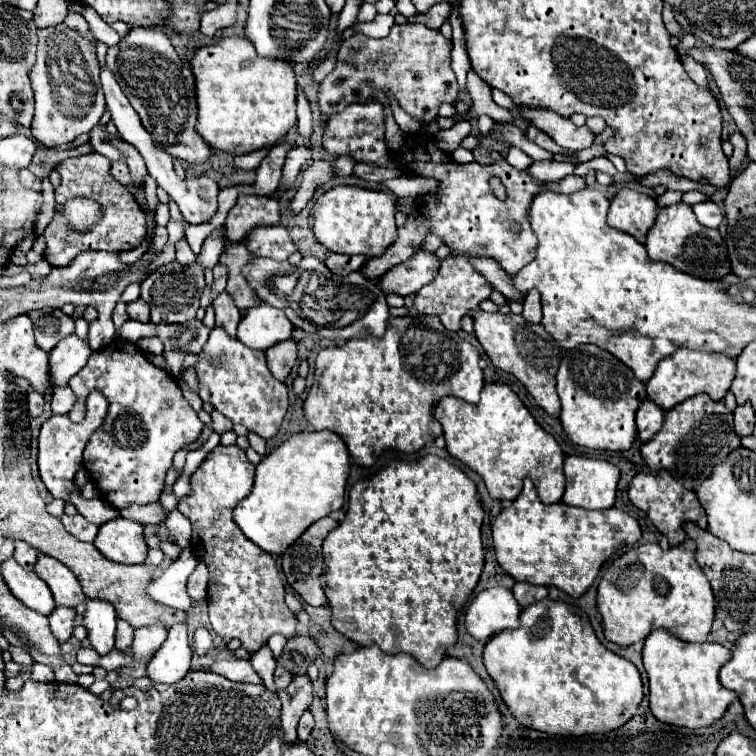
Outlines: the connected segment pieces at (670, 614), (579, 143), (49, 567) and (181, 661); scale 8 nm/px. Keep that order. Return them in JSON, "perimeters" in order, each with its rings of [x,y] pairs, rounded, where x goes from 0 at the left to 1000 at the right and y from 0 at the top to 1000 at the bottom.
{"perimeters":[[[[906,713],[901,721],[888,724],[882,729],[877,729],[869,718],[856,718],[856,721],[845,721],[829,731],[824,731],[821,737],[816,737],[800,755],[798,766],[792,769],[790,803],[798,816],[800,843],[824,856],[851,848],[864,832],[882,832],[890,840],[901,843],[903,848],[933,851],[935,840],[940,835],[940,827],[943,827],[943,816],[946,816],[943,779],[940,779],[930,753],[925,753],[925,745],[919,742],[919,716],[917,713]]],[[[692,144],[692,155],[702,163],[708,163],[716,173],[721,173],[724,179],[731,181],[731,187],[747,197],[755,200],[769,200],[784,192],[787,187],[787,176],[771,165],[771,168],[761,168],[753,157],[731,149],[731,147],[721,147],[721,144]]],[[[52,731],[52,742],[46,745],[46,758],[65,774],[75,800],[102,803],[115,792],[97,755],[57,731]]],[[[247,824],[229,827],[221,848],[194,880],[194,896],[208,903],[231,903],[253,885],[253,856],[247,848]]]]}

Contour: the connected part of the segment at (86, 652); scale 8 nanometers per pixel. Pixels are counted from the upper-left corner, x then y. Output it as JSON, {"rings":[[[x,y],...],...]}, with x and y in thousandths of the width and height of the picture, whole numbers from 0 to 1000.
{"rings":[[[104,858],[102,861],[102,874],[110,880],[128,880],[134,866],[126,858]]]}

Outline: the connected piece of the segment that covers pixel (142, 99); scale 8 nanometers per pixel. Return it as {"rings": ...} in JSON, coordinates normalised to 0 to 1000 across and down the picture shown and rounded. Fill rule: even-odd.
{"rings":[[[176,36],[155,62],[144,62],[142,86],[210,197],[250,216],[271,216],[279,208],[279,194],[258,173],[261,131],[253,86],[234,73],[210,36]]]}

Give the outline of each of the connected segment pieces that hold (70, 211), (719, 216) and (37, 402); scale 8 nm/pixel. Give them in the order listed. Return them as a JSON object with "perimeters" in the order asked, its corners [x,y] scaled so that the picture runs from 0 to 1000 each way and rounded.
{"perimeters":[[[[97,261],[86,269],[81,282],[86,287],[86,295],[104,308],[123,303],[123,298],[136,287],[134,271],[118,261]]],[[[943,266],[922,269],[922,271],[917,271],[917,279],[922,284],[922,292],[933,300],[951,300],[956,292],[956,279]]],[[[38,515],[38,522],[36,522],[38,549],[44,549],[44,552],[54,549],[54,544],[57,544],[57,533],[60,533],[60,525],[57,525],[54,520],[46,520],[44,515]]]]}

